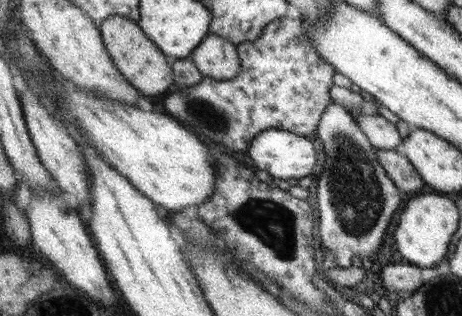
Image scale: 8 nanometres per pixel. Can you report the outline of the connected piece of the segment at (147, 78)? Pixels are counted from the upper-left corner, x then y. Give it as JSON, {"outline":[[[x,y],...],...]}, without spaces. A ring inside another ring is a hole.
{"outline":[[[111,16],[100,24],[100,31],[105,47],[113,59],[113,63],[125,75],[130,84],[134,85],[143,96],[156,96],[166,92],[172,84],[175,84],[176,74],[172,74],[169,60],[162,54],[161,49],[150,40],[147,33],[137,21],[130,20],[126,16]]]}

